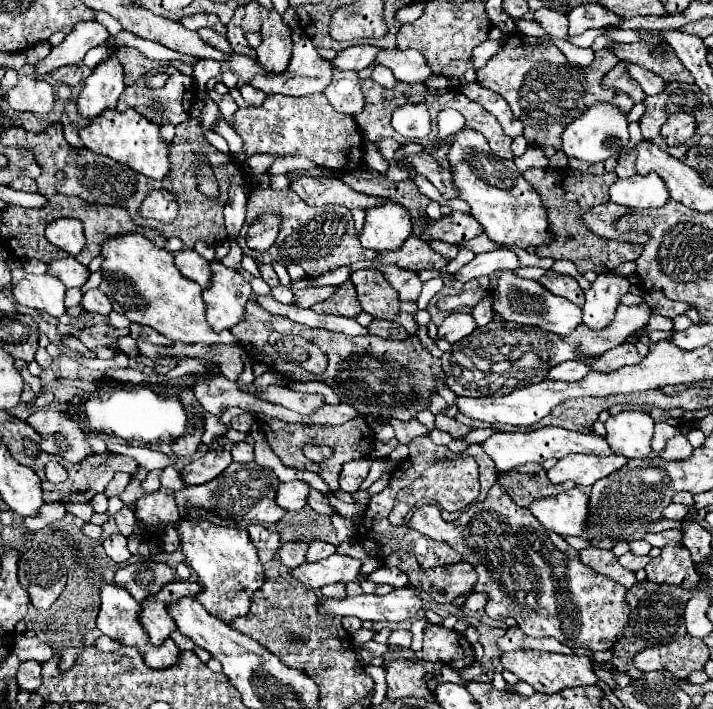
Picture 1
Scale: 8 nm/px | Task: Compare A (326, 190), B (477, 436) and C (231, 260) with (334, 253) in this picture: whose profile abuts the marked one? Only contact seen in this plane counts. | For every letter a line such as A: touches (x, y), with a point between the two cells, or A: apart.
A: touches (317, 205)
B: apart
C: touches (240, 247)

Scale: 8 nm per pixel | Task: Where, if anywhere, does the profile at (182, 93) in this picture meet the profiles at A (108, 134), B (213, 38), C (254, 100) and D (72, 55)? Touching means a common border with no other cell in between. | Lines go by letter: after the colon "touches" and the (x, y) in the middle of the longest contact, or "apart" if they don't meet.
A: touches (138, 114)
B: apart
C: apart
D: apart

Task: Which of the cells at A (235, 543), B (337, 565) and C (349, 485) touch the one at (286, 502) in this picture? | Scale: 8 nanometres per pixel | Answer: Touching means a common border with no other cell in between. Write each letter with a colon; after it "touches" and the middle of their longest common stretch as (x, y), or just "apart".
A: apart
B: apart
C: apart

